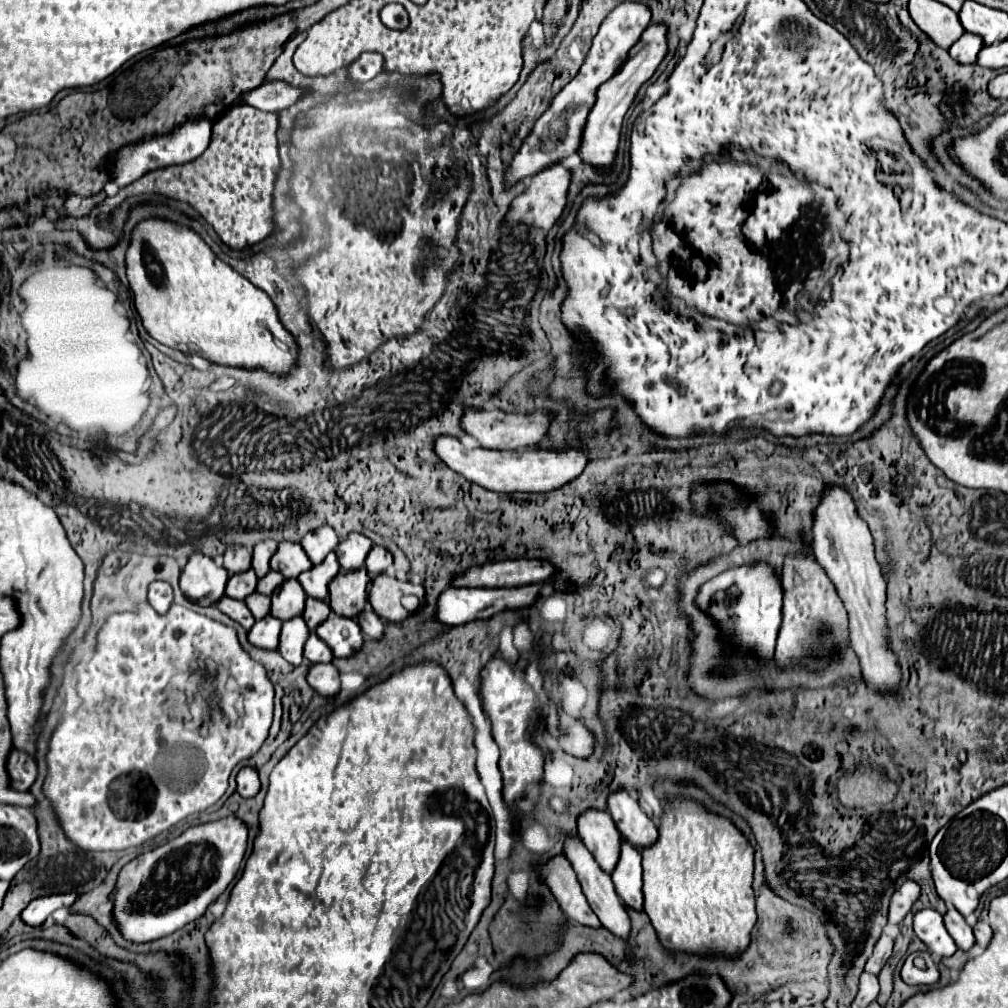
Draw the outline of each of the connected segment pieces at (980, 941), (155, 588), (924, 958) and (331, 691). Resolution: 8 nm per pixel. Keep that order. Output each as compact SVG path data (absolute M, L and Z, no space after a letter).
M977 921L975 927L973 927L973 931L975 931L977 945L979 945L979 947L987 947L987 943L991 941L991 935L993 935L989 923L987 923L987 921Z
M155 581L149 585L149 597L147 597L149 605L159 613L167 613L169 607L171 607L171 601L173 601L173 591L171 591L171 585L167 585L165 581Z
M929 951L911 953L901 969L901 979L909 985L931 985L939 979L937 965L933 963Z
M327 663L327 665L311 665L311 669L307 673L307 681L323 697L335 697L341 691L339 671L331 663Z

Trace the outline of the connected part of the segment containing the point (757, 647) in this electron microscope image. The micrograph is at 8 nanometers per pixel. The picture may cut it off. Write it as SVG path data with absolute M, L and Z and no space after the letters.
M755 563L725 571L717 579L711 579L711 583L703 585L695 601L731 633L731 639L737 641L741 649L751 649L755 655L771 659L781 625L781 597L783 589L773 569L769 565Z

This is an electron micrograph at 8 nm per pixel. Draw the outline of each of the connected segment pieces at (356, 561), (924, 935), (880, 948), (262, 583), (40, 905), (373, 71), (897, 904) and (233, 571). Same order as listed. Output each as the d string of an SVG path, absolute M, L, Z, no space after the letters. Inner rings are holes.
M351 533L351 537L347 537L345 541L339 543L335 553L339 557L339 565L345 571L355 571L365 565L365 559L371 549L373 549L373 543L369 537L359 535L359 533Z
M923 909L915 915L915 935L929 947L929 951L941 955L941 957L949 957L957 951L955 941L951 939L951 935L945 929L943 923L943 915L937 913L935 909Z
M883 933L881 939L875 943L873 955L869 957L867 963L883 963L883 965L885 965L885 961L887 961L889 955L891 955L891 949L893 949L893 937L889 937L889 935Z
M269 571L267 577L259 579L259 585L257 585L257 591L263 593L263 595L271 595L281 583L285 581L285 577L281 573L275 573L275 571Z
M55 893L55 895L43 895L33 899L21 913L21 919L27 925L43 925L45 919L57 911L59 907L71 907L75 903L75 893Z
M363 53L349 69L347 69L347 81L351 85L361 85L365 81L371 81L381 71L383 57L379 53Z
M907 879L891 897L891 905L889 905L889 923L901 923L905 919L905 915L909 913L913 901L919 899L921 887Z
M245 547L227 549L223 559L225 559L223 567L229 571L229 575L237 575L237 573L251 569L251 551L245 549Z

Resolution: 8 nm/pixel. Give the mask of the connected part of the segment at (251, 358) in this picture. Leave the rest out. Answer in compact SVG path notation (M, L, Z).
M141 221L127 251L127 279L145 331L181 353L195 353L215 365L289 375L299 365L299 345L283 327L273 301L223 263L189 227L169 221Z

